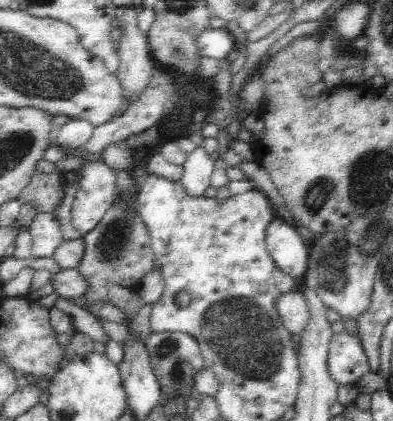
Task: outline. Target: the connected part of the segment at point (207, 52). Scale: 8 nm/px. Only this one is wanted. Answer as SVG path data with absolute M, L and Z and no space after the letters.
M227 27L209 28L198 38L198 47L202 57L225 61L234 57L236 41Z

